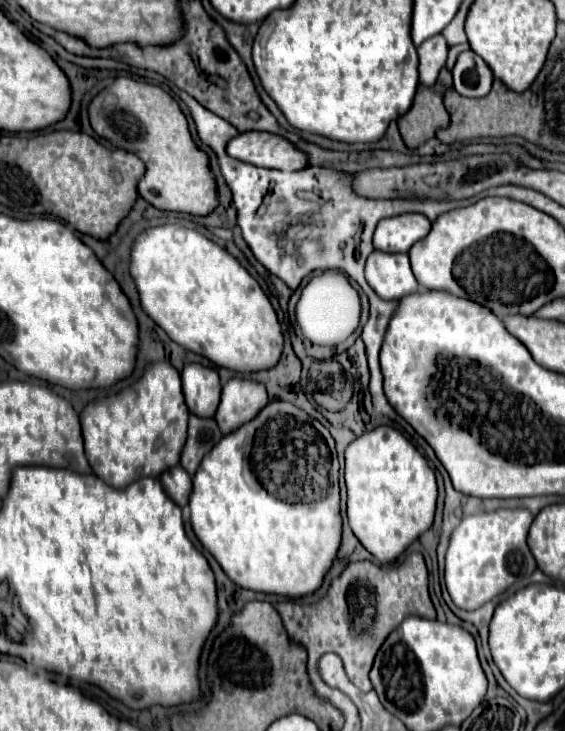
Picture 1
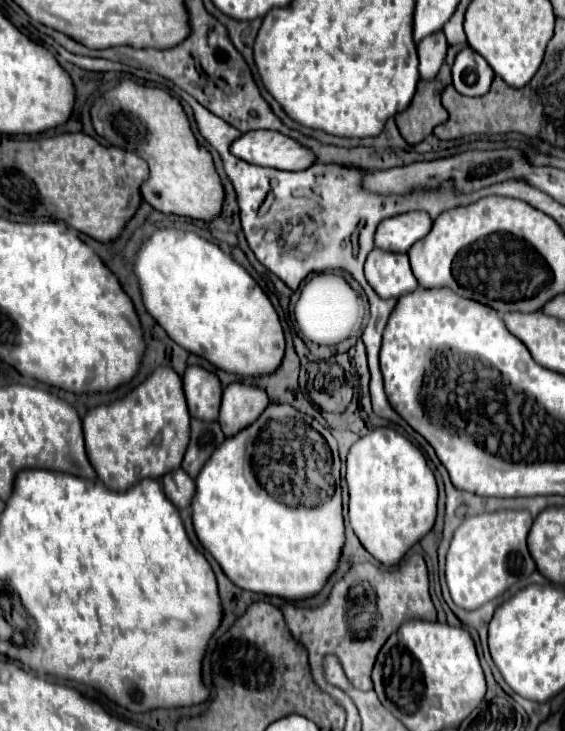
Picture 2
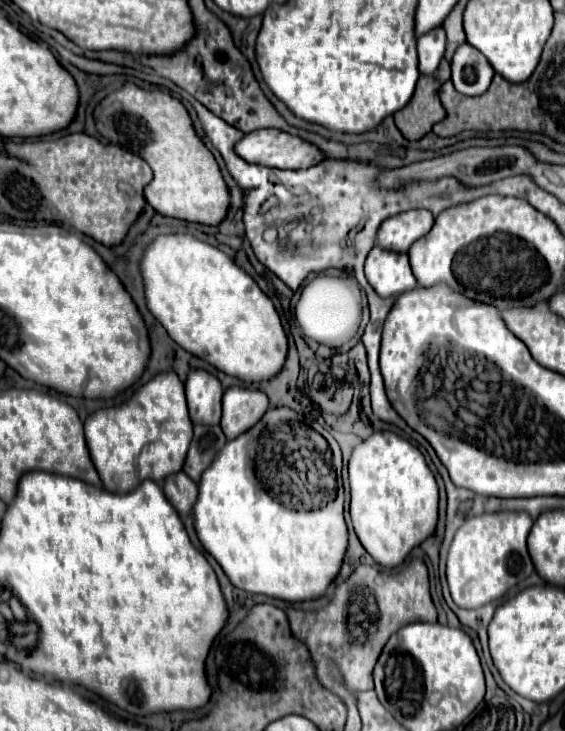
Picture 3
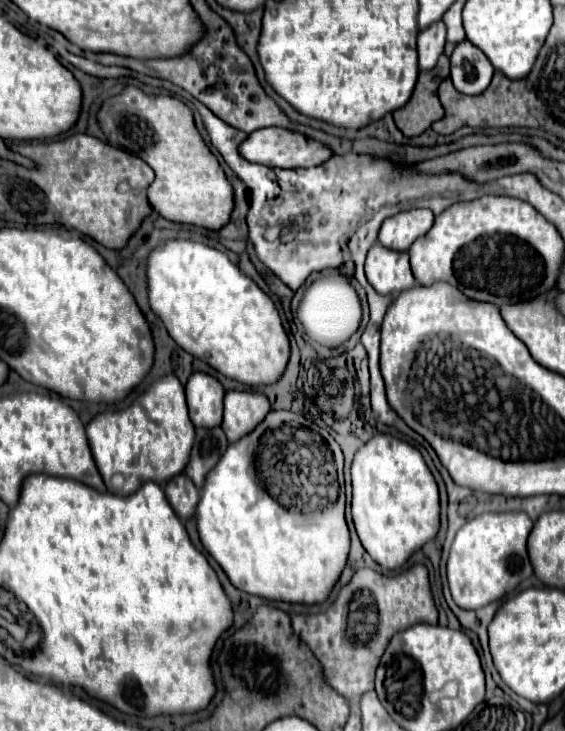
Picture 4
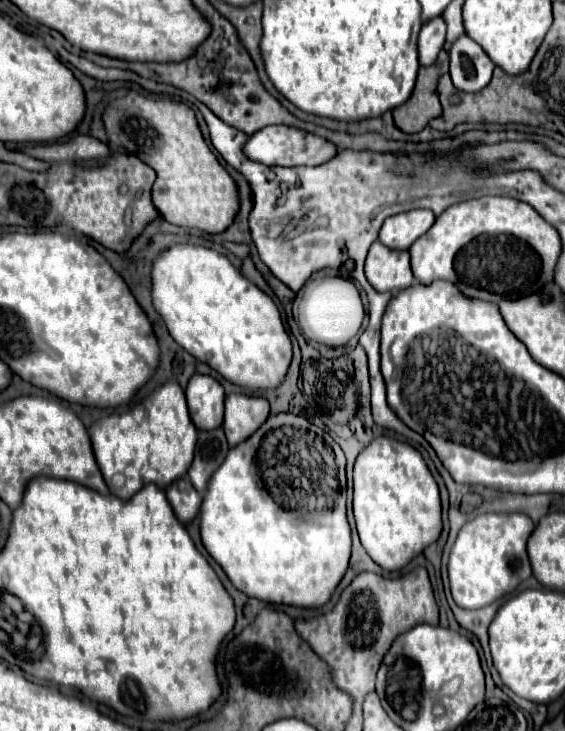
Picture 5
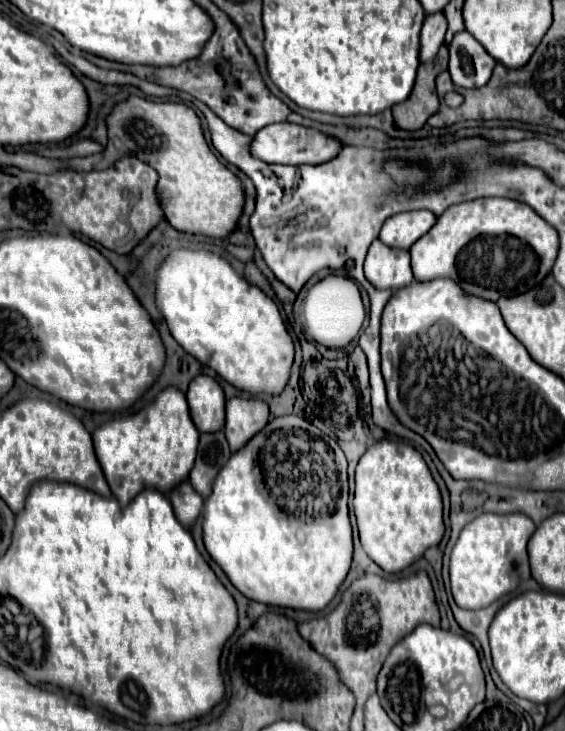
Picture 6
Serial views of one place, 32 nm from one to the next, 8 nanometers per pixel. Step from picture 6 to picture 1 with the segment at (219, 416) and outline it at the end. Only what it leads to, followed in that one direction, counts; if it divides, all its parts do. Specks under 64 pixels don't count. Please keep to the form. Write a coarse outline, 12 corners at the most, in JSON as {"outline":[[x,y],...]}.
{"outline":[[184,364],[182,392],[192,414],[212,418],[220,376]]}

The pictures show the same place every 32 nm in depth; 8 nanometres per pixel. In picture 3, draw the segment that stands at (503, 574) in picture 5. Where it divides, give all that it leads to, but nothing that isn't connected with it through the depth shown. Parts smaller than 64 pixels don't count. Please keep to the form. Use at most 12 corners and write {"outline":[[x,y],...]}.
{"outline":[[528,512],[472,516],[456,530],[446,580],[480,608],[534,572]]}

